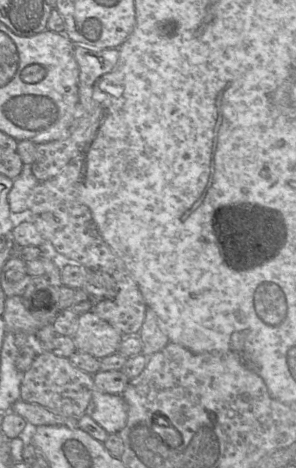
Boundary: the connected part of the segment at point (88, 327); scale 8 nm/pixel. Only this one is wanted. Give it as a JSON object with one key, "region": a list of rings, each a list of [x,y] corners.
{"region":[[[91,311],[79,316],[78,328],[72,336],[76,352],[102,359],[117,352],[123,334]]]}

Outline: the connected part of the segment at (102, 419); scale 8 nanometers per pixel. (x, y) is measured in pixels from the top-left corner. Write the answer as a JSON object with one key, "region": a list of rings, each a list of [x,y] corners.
{"region":[[[94,389],[92,401],[94,410],[90,416],[108,434],[117,433],[125,426],[127,405],[121,395],[107,394]]]}

